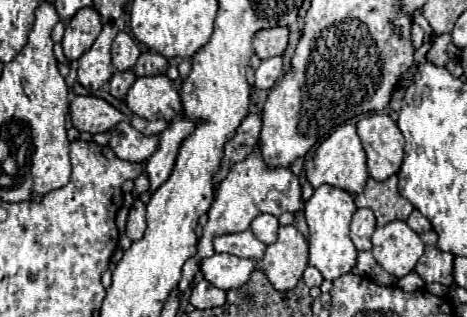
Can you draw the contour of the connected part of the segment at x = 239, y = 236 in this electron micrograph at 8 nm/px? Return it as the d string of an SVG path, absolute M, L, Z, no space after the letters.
M242 231L242 233L232 233L232 235L220 235L214 239L214 251L216 253L230 253L236 257L248 257L248 259L256 259L260 261L264 257L266 245L260 243L254 233Z

